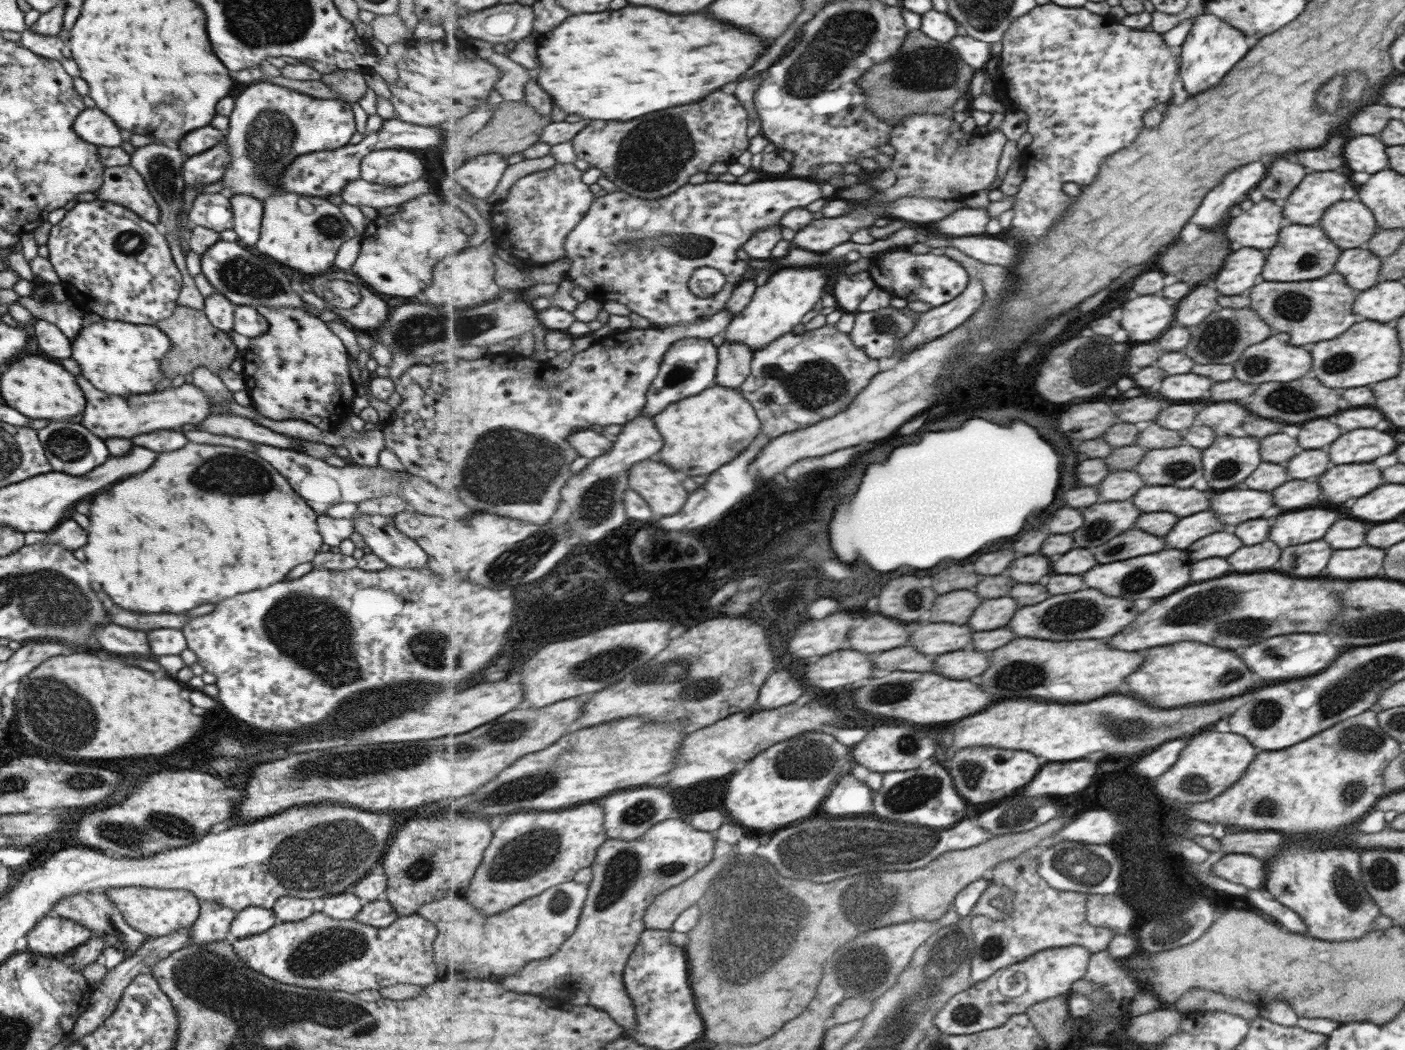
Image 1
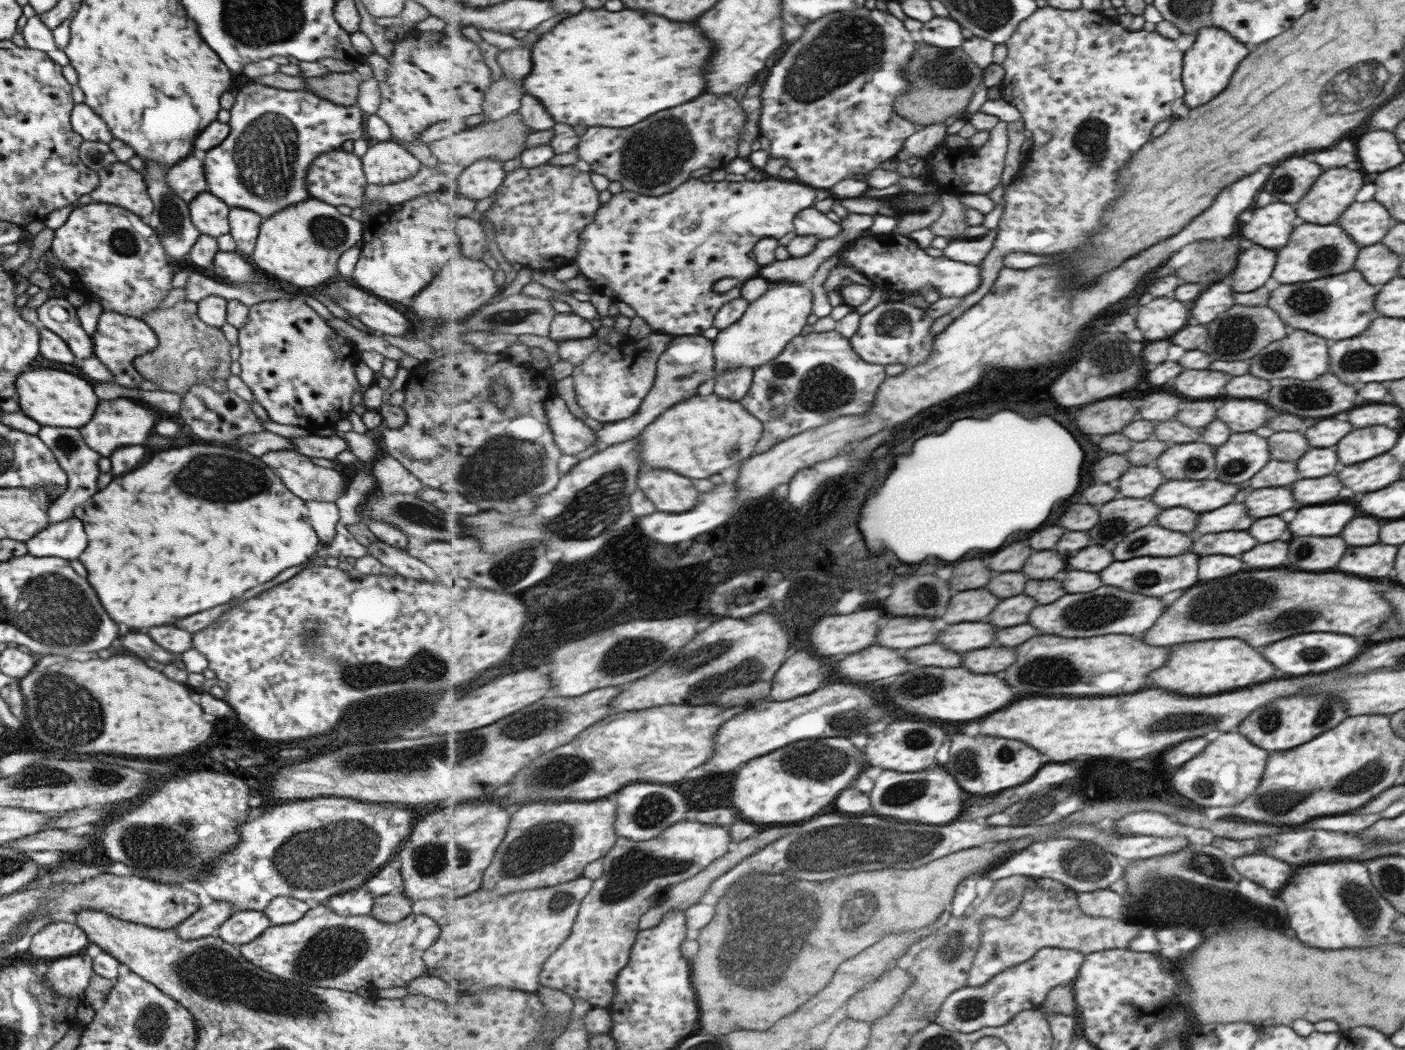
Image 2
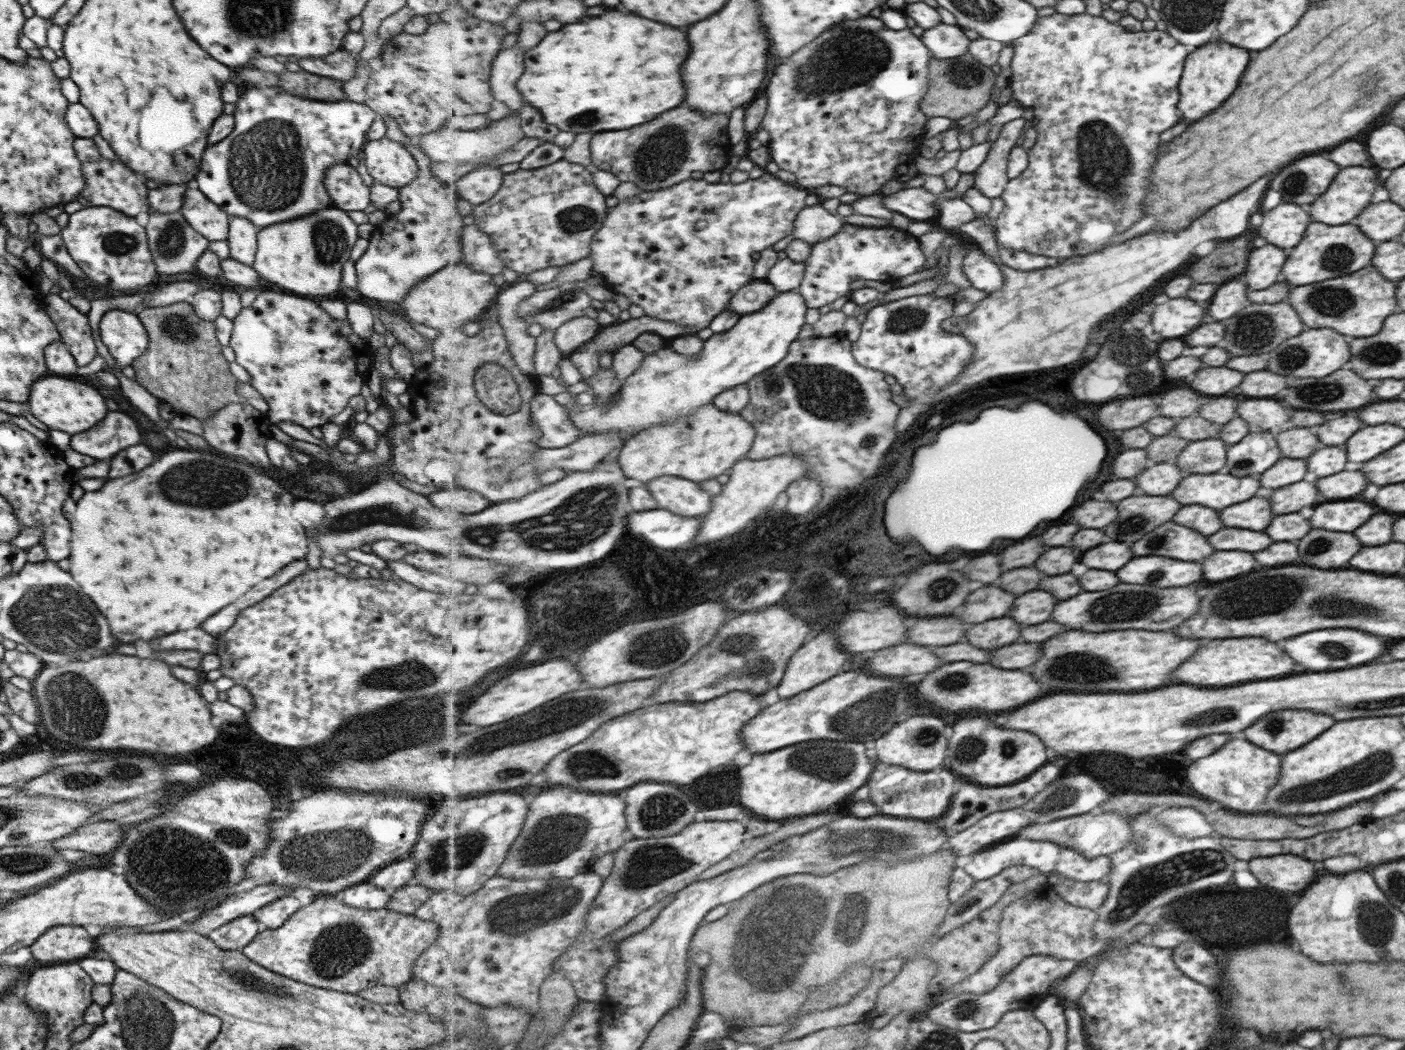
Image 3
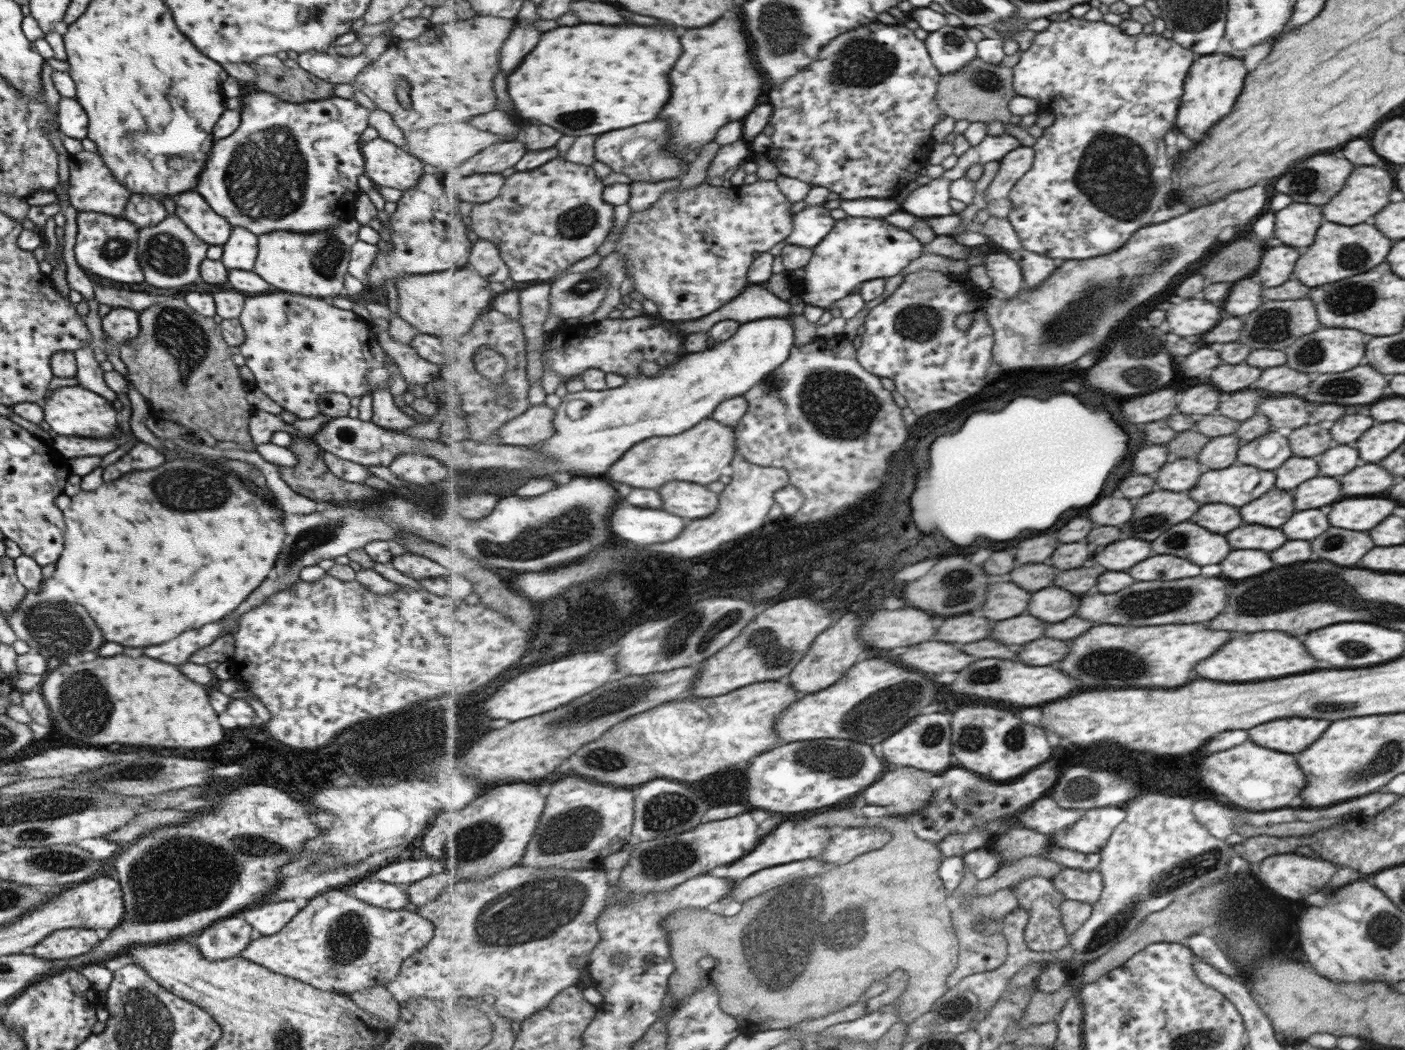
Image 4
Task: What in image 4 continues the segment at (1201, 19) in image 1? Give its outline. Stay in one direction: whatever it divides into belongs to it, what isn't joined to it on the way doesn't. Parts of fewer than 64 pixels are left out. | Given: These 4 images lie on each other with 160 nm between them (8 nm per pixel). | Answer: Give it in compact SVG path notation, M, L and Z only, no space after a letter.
M1221 53L1197 55L1185 78L1183 91L1183 108L1179 108L1179 124L1175 124L1181 134L1187 138L1201 138L1211 122L1217 122L1221 116L1231 112L1231 106L1235 98L1239 96L1239 90L1243 88L1245 68L1241 58L1226 56Z

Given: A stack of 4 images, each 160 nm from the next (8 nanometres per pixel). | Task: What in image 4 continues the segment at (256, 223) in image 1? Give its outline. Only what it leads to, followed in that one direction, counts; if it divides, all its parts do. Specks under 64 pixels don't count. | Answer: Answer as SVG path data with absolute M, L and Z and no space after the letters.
M233 227L227 242L222 245L220 259L224 267L251 271L257 254L257 240L246 229Z

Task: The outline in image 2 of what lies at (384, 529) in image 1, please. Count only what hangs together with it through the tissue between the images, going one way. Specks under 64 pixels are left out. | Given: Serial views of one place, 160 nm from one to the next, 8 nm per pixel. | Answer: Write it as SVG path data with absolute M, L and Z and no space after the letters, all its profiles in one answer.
M373 540L366 546L368 554L378 560L383 567L391 568L399 576L430 583L438 582L434 570L418 558L411 556L407 551L402 551L381 541Z

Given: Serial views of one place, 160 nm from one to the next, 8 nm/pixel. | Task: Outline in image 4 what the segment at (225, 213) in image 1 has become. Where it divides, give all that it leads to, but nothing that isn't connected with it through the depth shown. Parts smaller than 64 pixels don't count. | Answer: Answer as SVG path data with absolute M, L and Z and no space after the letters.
M194 191L181 192L173 198L174 214L207 245L222 246L227 242L232 227L204 202L203 198Z

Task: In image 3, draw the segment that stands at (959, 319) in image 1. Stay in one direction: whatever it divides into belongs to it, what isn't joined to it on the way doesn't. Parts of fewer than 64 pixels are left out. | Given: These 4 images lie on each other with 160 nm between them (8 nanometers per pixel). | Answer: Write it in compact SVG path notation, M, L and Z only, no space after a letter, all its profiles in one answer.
M1055 12L1052 15L1041 16L1037 24L1029 31L1029 34L1021 39L1014 40L1011 44L1014 55L1011 60L1012 74L1009 78L1009 86L1012 89L1012 100L1019 101L1025 109L1032 109L1036 123L1033 128L1037 132L1034 146L1029 150L1030 167L1019 178L1011 179L1010 184L1003 192L1003 212L997 217L996 239L1000 248L1012 248L1033 252L1053 258L1071 258L1073 254L1085 256L1091 252L1099 252L1105 248L1105 244L1111 240L1111 236L1127 230L1131 224L1135 224L1141 218L1139 202L1143 200L1147 192L1147 170L1149 164L1155 158L1155 148L1159 144L1159 134L1173 124L1177 124L1175 104L1177 104L1177 82L1181 80L1181 68L1185 68L1183 60L1187 59L1187 46L1179 44L1171 38L1167 31L1139 31L1127 32L1122 25L1111 23L1101 16L1093 16L1089 13L1078 15L1066 15Z

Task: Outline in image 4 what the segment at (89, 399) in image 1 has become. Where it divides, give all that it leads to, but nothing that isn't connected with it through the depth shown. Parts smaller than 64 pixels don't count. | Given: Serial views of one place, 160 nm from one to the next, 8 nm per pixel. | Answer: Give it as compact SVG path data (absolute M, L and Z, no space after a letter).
M55 435L52 447L66 459L77 456L103 456L117 448L117 438L107 440L91 440L91 438L77 438L77 436Z

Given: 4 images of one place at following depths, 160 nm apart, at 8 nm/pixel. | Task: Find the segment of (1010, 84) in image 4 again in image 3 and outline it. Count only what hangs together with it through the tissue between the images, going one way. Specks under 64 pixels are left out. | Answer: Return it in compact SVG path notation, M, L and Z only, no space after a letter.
M972 54L963 55L953 60L940 59L935 56L930 60L930 92L921 100L921 110L927 116L945 116L953 123L967 114L976 114L991 102L991 92L997 82L997 74L991 67L981 64Z

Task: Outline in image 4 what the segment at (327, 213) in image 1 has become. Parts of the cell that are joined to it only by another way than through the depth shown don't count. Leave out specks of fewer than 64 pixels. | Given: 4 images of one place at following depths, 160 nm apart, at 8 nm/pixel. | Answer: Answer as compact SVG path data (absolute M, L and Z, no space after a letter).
M355 219L340 220L327 232L295 234L295 232L271 232L257 240L257 254L252 271L267 284L283 292L314 298L343 295L343 281L347 273L350 248L357 241L360 224Z

